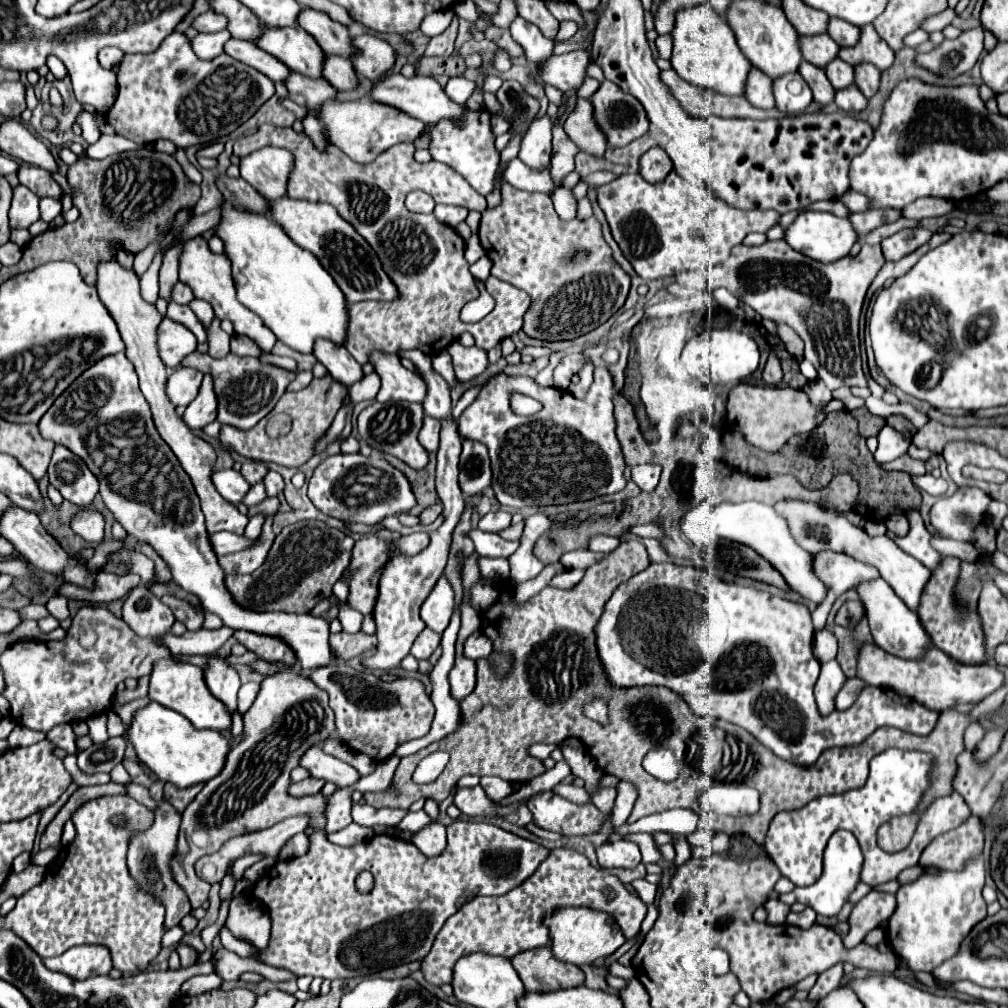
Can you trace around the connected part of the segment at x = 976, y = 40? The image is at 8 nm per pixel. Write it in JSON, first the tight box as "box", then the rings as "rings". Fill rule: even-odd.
{"box":[916,28,984,78],"rings":[[[974,28],[962,32],[962,36],[956,40],[944,40],[940,48],[928,54],[918,54],[916,62],[946,78],[956,78],[976,64],[976,60],[982,54],[982,48],[984,48],[982,28]]]}

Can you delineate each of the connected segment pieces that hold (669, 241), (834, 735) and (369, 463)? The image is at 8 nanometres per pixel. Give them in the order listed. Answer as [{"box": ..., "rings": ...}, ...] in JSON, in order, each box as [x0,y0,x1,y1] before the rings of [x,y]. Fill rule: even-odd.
[{"box":[596,172,780,280],"rings":[[[670,172],[660,184],[650,184],[640,174],[624,174],[610,184],[598,186],[596,196],[614,240],[644,280],[670,278],[684,270],[712,268],[720,264],[736,244],[742,244],[746,234],[766,233],[780,218],[776,210],[732,208],[716,198],[712,190],[694,188],[676,172]]]},{"box":[596,562,940,766],"rings":[[[670,562],[668,564],[650,564],[646,570],[638,572],[628,582],[620,584],[616,588],[616,592],[608,600],[606,610],[604,610],[598,626],[596,626],[598,654],[600,654],[600,660],[606,668],[608,678],[612,680],[612,684],[616,684],[620,688],[644,686],[644,684],[666,686],[666,688],[674,690],[676,694],[680,694],[696,714],[698,714],[698,708],[702,708],[702,712],[712,716],[712,718],[720,718],[720,720],[732,722],[736,726],[742,726],[760,744],[766,744],[766,748],[772,750],[778,758],[782,758],[786,762],[800,764],[800,766],[812,766],[812,762],[816,762],[826,748],[856,746],[880,726],[896,726],[896,728],[904,728],[906,732],[912,732],[912,734],[928,734],[936,726],[938,716],[940,716],[936,710],[928,710],[922,704],[916,704],[916,700],[908,700],[908,696],[900,696],[900,694],[892,692],[890,688],[880,688],[880,686],[868,686],[846,712],[834,710],[828,716],[820,716],[820,712],[816,708],[816,700],[814,700],[814,684],[816,684],[816,678],[818,678],[818,672],[820,672],[820,662],[816,662],[816,658],[812,654],[814,628],[812,628],[808,608],[804,604],[796,604],[796,602],[788,602],[788,600],[782,600],[782,598],[776,598],[776,596],[768,596],[766,592],[758,592],[754,588],[744,588],[744,586],[736,586],[736,584],[722,584],[722,580],[718,580],[718,578],[712,578],[710,582],[704,584],[702,578],[704,578],[702,570],[696,570],[696,568],[690,568],[690,566],[674,566]]]},{"box":[308,454,418,524],"rings":[[[362,454],[328,456],[314,470],[308,482],[308,498],[320,512],[332,518],[344,520],[346,524],[352,524],[352,522],[378,524],[386,516],[410,512],[418,504],[404,472],[388,464],[388,460],[372,460]],[[360,502],[366,502],[366,504],[360,504]]]}]

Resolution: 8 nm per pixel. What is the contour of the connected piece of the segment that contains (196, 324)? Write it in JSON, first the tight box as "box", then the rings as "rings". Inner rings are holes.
{"box":[166,302,208,344],"rings":[[[172,302],[172,304],[168,304],[168,310],[166,310],[166,316],[170,318],[170,320],[176,320],[176,322],[180,322],[180,324],[184,324],[196,338],[198,338],[198,342],[200,344],[204,344],[204,342],[208,342],[208,338],[206,338],[206,332],[204,332],[204,328],[202,328],[202,324],[200,324],[200,320],[194,316],[194,312],[188,308],[188,306],[182,306],[182,304],[176,304],[176,302]]]}

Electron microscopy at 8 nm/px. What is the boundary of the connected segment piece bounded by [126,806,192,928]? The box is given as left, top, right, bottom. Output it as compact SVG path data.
M158 806L154 814L154 828L146 832L134 832L128 842L128 870L134 878L140 892L154 896L166 908L166 926L172 928L180 924L180 920L192 910L188 904L188 896L184 896L184 888L180 888L172 876L172 858L176 856L176 836L180 826L180 812L172 806Z

